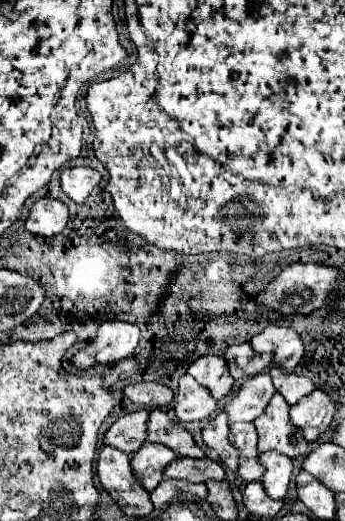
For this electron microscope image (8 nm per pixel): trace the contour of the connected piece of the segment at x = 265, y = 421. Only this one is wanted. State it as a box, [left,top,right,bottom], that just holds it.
[254,394,310,460]

